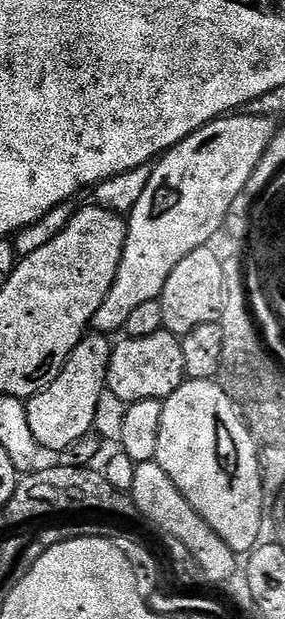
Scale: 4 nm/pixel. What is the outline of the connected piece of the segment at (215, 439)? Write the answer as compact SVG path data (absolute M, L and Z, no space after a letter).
M188 379L170 398L163 400L163 404L162 425L158 429L158 453L154 461L167 473L170 481L174 481L176 488L186 497L186 501L190 501L194 510L203 517L206 525L210 525L210 529L214 529L214 533L218 533L218 537L222 537L222 541L226 541L226 545L230 545L230 549L235 551L237 556L247 556L257 548L256 542L259 539L259 530L262 526L262 519L266 515L266 508L264 506L264 481L260 478L260 452L248 431L248 424L245 423L243 414L234 406L229 395L222 390L219 382L211 379Z

